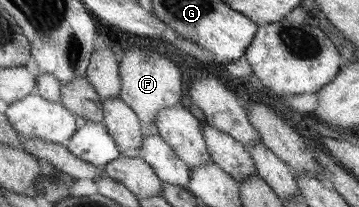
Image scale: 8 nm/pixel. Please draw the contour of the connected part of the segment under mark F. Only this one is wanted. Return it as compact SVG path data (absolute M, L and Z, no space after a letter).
M129 46L125 50L125 56L119 60L119 72L122 80L122 87L119 97L125 101L137 113L139 120L155 124L155 115L159 110L180 104L181 94L183 94L183 80L179 66L169 60L165 54L153 52L145 46Z

